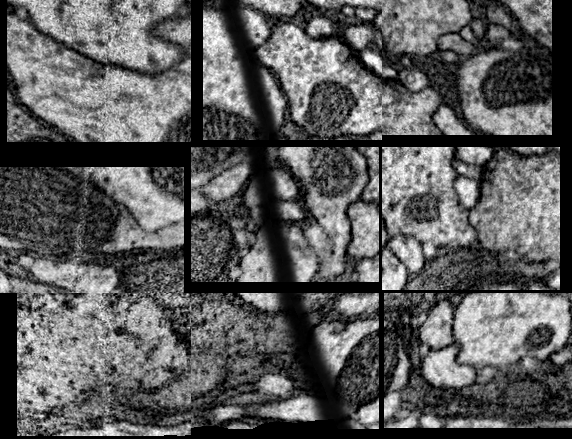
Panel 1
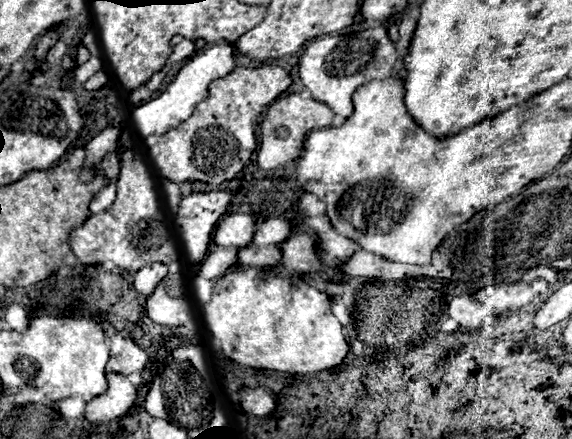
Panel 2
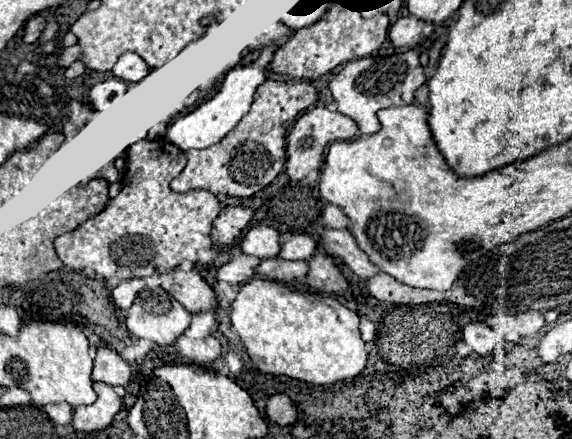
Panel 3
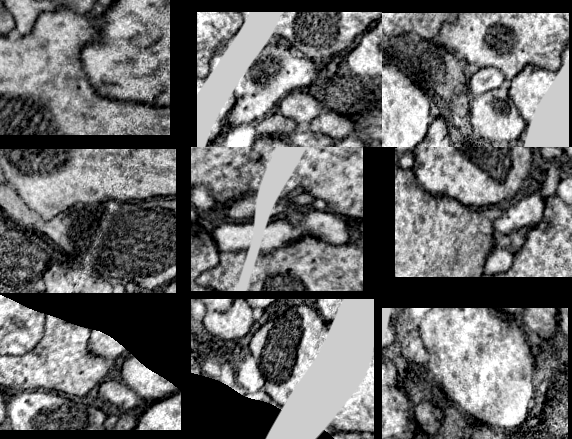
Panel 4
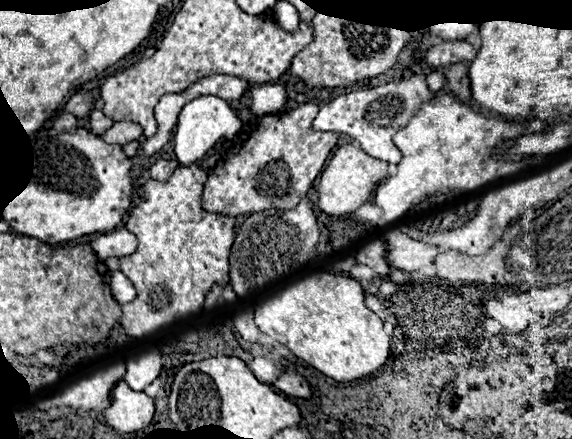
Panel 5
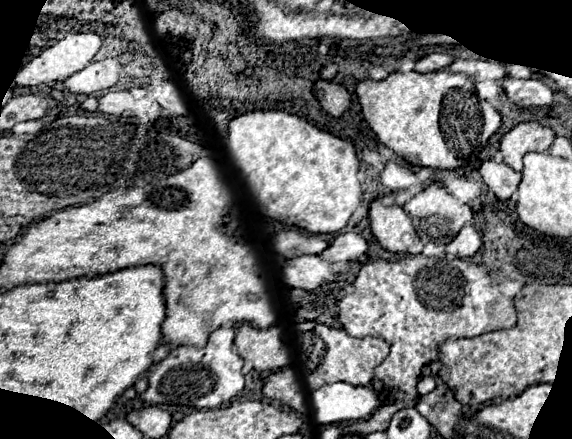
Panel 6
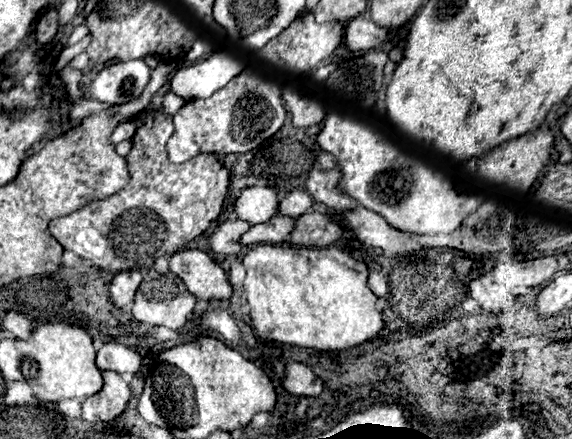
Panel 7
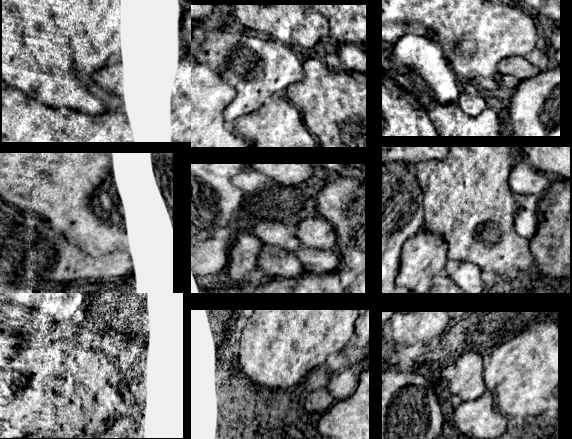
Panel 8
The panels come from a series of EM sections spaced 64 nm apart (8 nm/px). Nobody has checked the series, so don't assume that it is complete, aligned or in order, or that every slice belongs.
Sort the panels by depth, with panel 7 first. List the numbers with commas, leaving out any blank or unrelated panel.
7, 6, 3, 2, 4, 1, 8, 5

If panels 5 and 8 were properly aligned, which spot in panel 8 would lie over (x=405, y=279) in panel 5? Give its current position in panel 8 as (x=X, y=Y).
(x=213, y=284)

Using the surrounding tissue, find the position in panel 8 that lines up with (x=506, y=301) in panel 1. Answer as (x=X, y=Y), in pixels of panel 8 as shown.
(x=536, y=353)

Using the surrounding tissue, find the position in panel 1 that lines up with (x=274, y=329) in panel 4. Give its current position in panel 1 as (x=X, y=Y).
(x=395, y=356)

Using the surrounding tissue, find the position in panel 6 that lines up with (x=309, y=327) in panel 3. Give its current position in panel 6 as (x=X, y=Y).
(x=278, y=179)

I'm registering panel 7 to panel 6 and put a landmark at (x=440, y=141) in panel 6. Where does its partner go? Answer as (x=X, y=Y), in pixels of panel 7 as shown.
(x=186, y=370)

